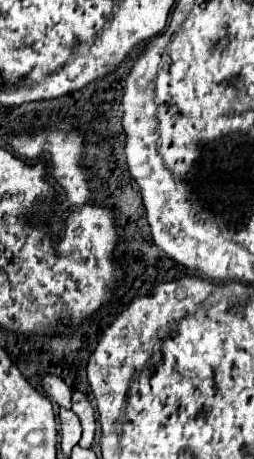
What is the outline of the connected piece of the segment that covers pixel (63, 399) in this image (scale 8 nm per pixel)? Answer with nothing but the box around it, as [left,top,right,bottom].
[43,374,71,408]

